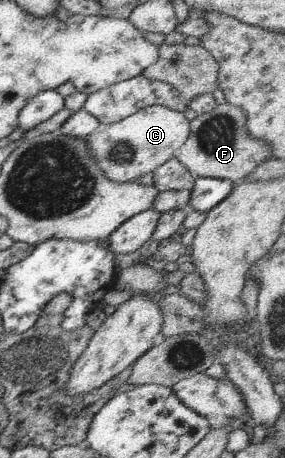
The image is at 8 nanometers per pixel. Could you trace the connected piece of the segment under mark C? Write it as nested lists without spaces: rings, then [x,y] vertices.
[[[151,106],[138,110],[124,120],[109,124],[105,130],[84,137],[86,148],[92,158],[104,170],[106,178],[118,184],[136,182],[142,175],[154,172],[155,168],[166,164],[174,158],[179,148],[190,136],[190,120],[183,112],[166,108],[166,106]]]

